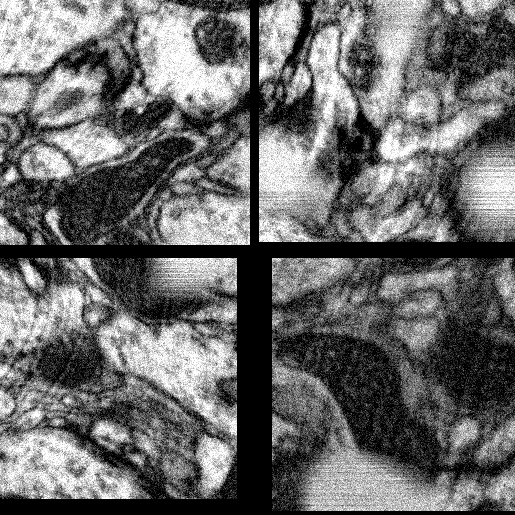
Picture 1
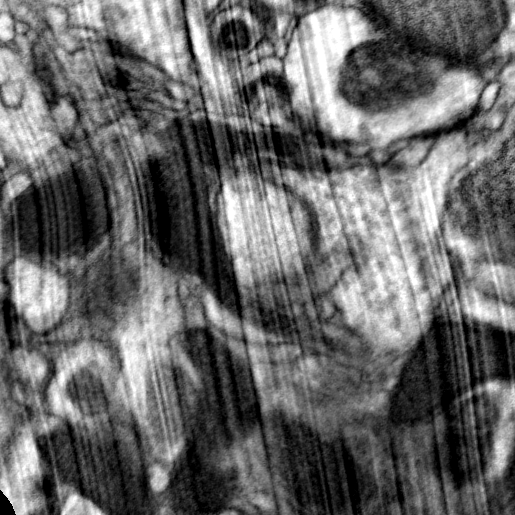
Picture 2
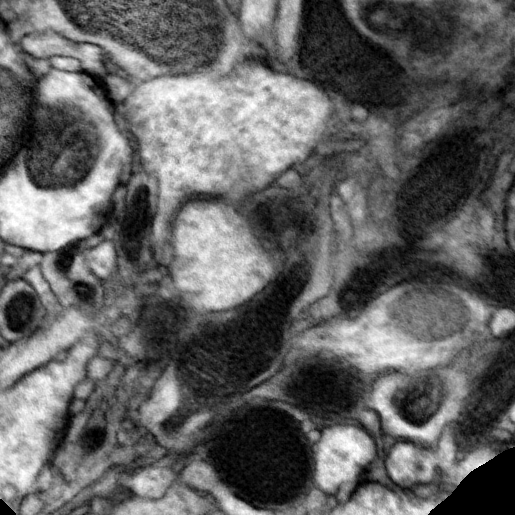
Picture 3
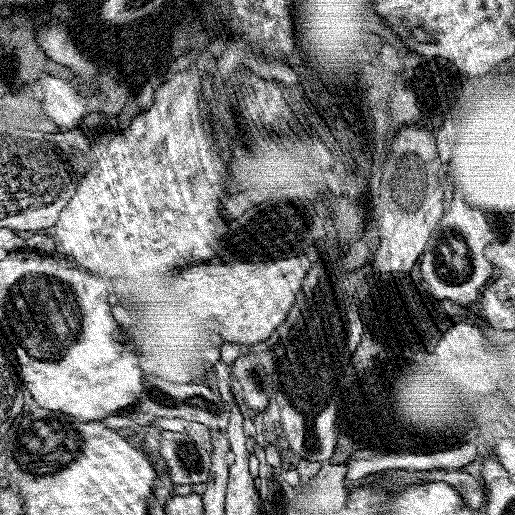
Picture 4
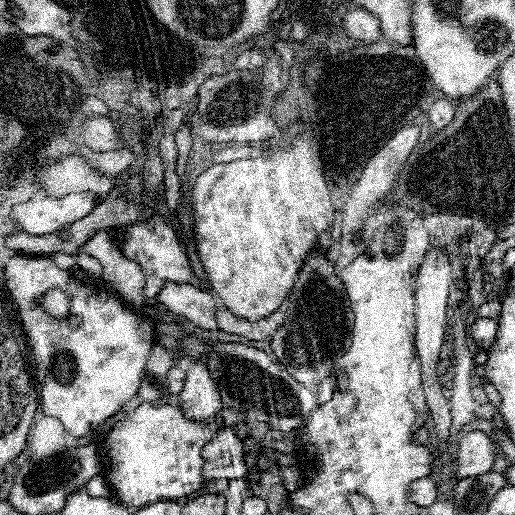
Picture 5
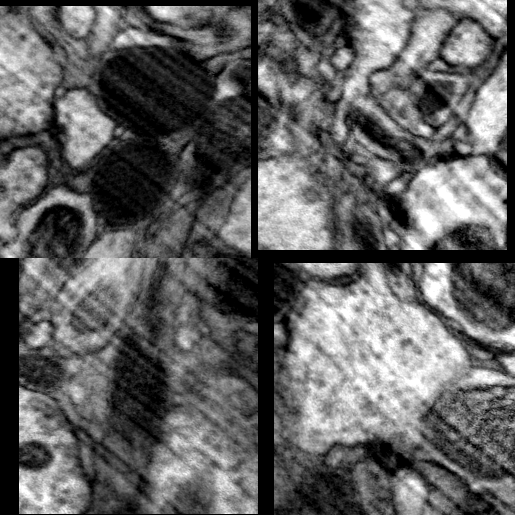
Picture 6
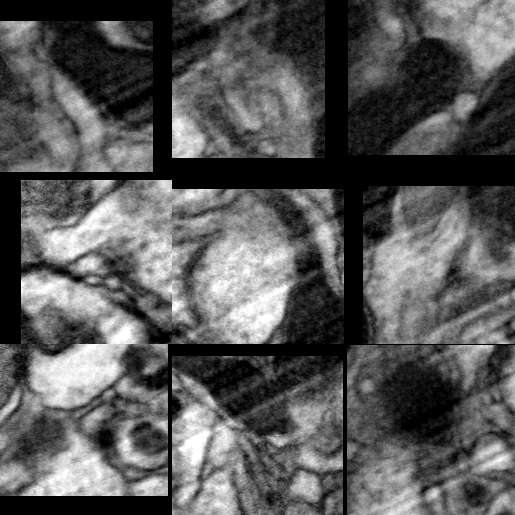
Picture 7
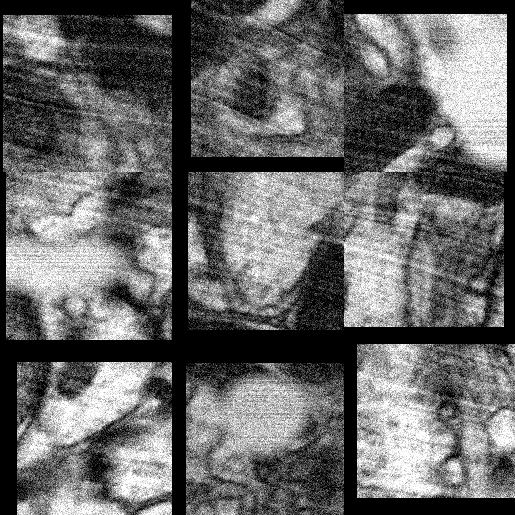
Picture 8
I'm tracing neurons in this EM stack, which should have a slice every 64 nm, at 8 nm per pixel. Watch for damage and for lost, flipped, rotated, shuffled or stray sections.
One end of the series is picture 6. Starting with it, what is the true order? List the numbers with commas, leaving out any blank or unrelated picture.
6, 4, 3, 2, 7, 1, 8, 5

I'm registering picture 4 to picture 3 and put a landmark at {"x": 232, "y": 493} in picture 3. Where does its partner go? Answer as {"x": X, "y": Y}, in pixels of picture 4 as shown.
{"x": 417, "y": 454}

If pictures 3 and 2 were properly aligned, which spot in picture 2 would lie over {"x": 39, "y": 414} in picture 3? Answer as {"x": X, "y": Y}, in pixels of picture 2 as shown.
{"x": 147, "y": 36}

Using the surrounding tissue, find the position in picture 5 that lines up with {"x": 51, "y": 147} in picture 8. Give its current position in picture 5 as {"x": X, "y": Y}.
{"x": 48, "y": 117}

